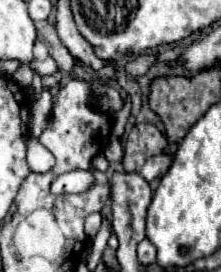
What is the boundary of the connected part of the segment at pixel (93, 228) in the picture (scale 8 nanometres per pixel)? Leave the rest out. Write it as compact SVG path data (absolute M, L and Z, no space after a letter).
M92 213L86 217L86 235L92 239L96 235L96 231L100 229L100 221L102 221L102 215L100 213Z

